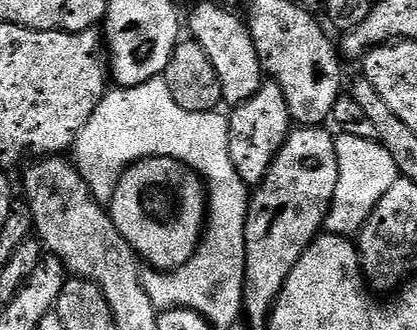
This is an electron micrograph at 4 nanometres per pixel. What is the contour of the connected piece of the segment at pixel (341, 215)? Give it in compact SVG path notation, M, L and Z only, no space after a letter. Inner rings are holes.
M339 132L334 142L338 156L338 182L324 229L330 235L356 235L361 231L368 215L372 215L376 203L384 199L384 195L392 188L392 183L398 181L400 174L396 159L379 140L369 141Z

